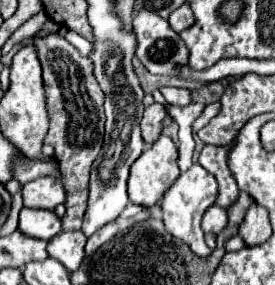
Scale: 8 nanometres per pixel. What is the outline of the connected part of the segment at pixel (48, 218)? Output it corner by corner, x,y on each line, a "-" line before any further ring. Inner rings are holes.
22,207
18,229
28,237
50,241
52,237
56,237
62,231
62,223
54,211

